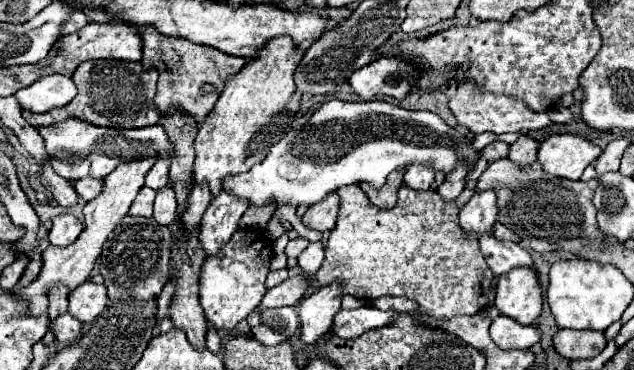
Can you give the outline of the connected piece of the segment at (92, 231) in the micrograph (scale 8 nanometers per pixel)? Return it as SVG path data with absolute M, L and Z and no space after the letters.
M148 156L148 158L140 158L140 160L132 160L126 164L120 164L114 172L110 172L104 178L104 188L100 192L100 196L96 196L94 200L86 202L84 206L84 220L86 220L86 228L82 230L82 234L78 236L78 240L66 248L58 248L58 246L48 246L42 252L42 260L44 260L44 268L40 272L40 276L26 286L24 290L18 290L16 294L22 296L28 304L30 304L30 312L32 314L42 314L48 310L48 300L44 300L44 288L48 288L48 284L66 284L70 290L74 290L76 286L84 284L90 278L90 272L94 268L94 262L98 258L98 254L102 252L102 244L106 242L108 234L116 228L116 224L128 214L130 204L134 202L136 194L140 192L140 188L144 186L144 176L146 172L154 166L158 158L156 156Z

